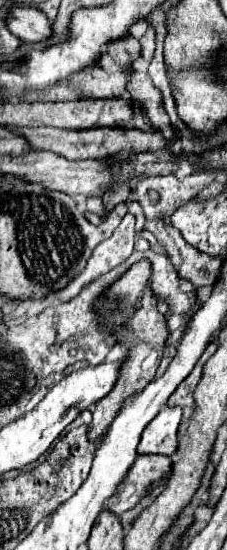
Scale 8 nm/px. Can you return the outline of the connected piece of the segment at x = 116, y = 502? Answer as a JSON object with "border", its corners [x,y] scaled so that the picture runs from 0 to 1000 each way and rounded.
{"border":[[[608,827],[546,875],[520,882],[511,900],[485,904],[467,922],[511,936],[581,925],[617,904],[643,896],[652,882],[740,867],[758,845],[758,831],[740,827]]]}

